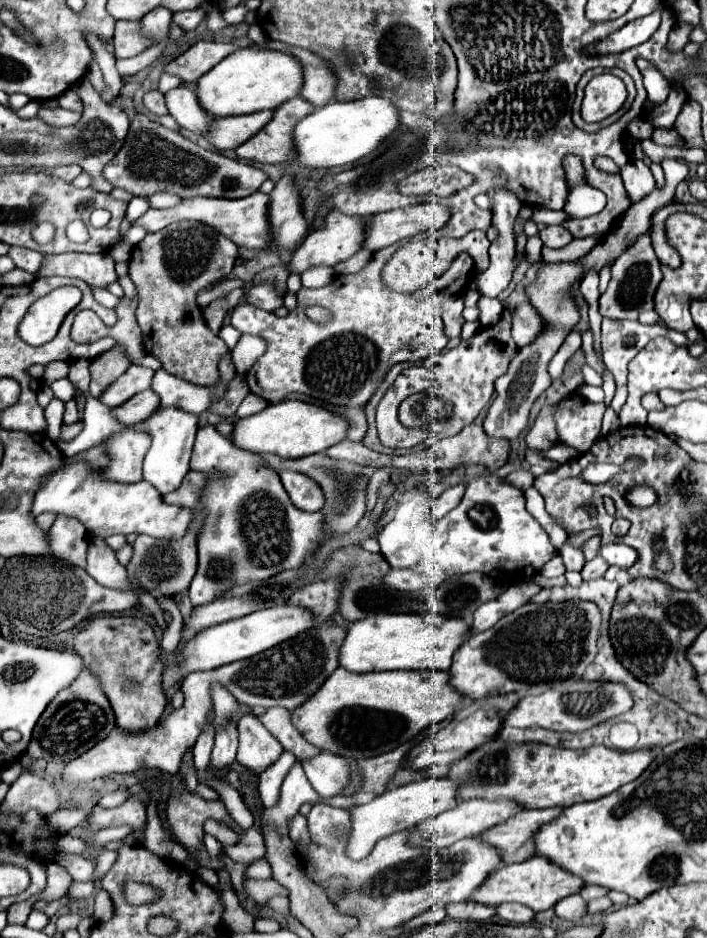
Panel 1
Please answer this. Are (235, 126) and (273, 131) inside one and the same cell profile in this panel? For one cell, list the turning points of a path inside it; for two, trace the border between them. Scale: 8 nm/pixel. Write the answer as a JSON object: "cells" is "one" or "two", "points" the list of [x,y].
{"cells":"two","points":[[235,150],[239,145],[247,141],[248,138],[258,133],[258,130],[261,130],[272,119],[273,110]]}

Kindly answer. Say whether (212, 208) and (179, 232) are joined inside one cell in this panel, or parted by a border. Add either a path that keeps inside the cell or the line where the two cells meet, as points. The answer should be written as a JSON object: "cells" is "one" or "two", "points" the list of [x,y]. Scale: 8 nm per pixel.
{"cells":"two","points":[[147,233],[161,231],[161,229],[168,227],[174,222],[193,220],[214,227],[219,233],[223,233],[224,236],[229,237],[234,242]]}

